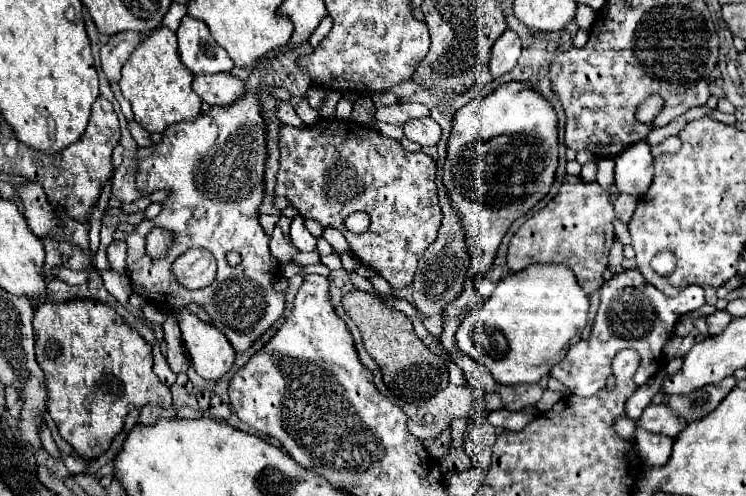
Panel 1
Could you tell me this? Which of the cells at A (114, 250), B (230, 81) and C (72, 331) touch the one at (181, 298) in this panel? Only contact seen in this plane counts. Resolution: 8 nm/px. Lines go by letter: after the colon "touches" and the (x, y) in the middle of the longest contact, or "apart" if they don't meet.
A: touches (126, 258)
B: touches (229, 105)
C: apart

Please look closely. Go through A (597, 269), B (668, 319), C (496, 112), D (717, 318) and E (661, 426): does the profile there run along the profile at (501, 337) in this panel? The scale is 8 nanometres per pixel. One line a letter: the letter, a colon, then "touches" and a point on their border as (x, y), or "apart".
A: touches (557, 262)
B: touches (563, 357)
C: touches (470, 355)
D: apart
E: apart

